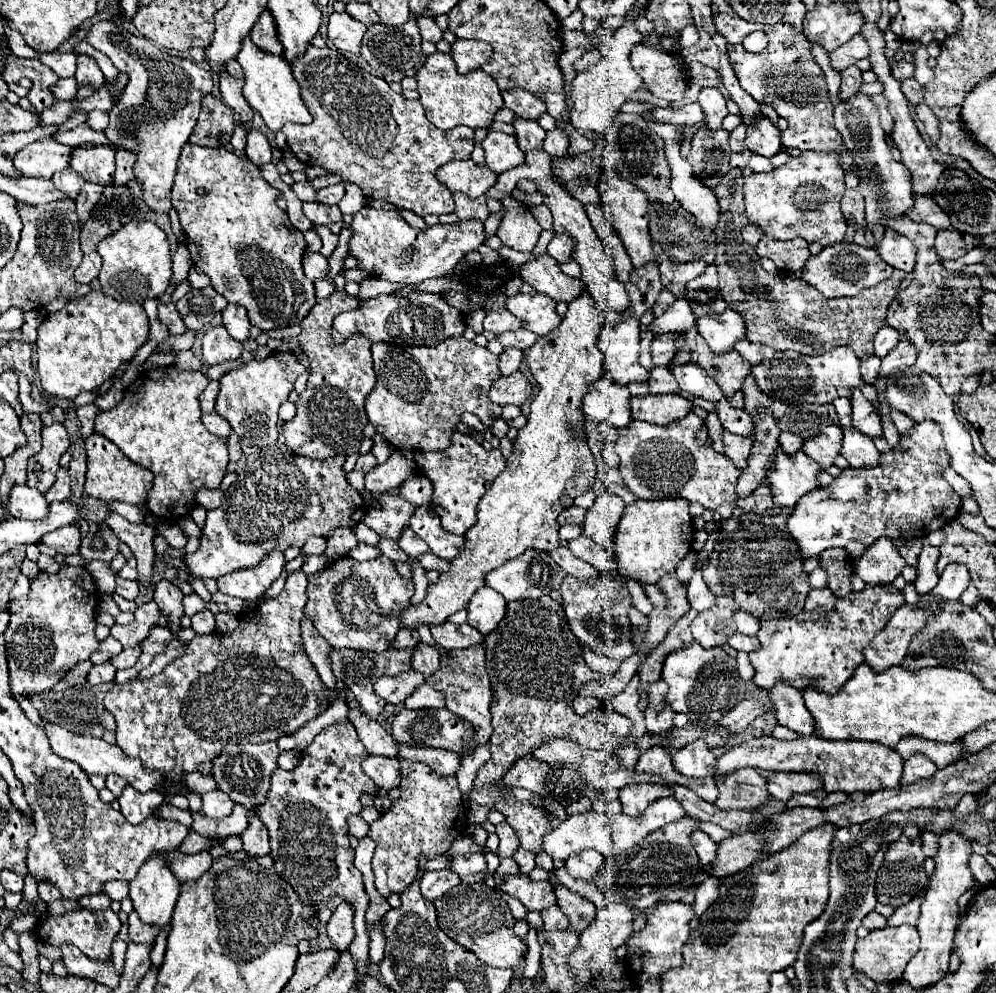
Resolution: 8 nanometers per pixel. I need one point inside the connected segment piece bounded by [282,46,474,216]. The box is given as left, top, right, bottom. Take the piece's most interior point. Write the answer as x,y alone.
365,132

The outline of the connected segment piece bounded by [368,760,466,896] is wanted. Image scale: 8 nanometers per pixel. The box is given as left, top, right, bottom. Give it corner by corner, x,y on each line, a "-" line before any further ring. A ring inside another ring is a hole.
400,760
402,764
402,796
376,822
370,824
368,836
376,842
372,868
376,874
376,890
382,896
402,892
416,878
420,856
434,858
450,850
452,842
466,830
466,812
458,782
450,776
436,776
432,768
420,762

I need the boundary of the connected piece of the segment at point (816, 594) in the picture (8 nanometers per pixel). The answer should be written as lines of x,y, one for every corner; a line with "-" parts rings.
892,584
866,586
862,592
850,592
844,598
834,596
828,588
812,590
798,616
762,622
758,632
762,648
750,654
750,664
756,670
752,682
762,690
772,690
776,682
784,680
798,690
814,686
818,692
836,694
864,662
862,650
872,642
872,636
900,606
904,606
904,594

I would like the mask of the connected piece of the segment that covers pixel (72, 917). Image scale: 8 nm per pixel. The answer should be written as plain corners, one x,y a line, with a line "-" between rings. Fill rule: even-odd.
80,908
80,910
74,910
74,912
66,912
66,914
46,914
44,920
38,920
34,932
36,932
36,938
42,942
42,944
50,944
54,948
62,946
62,944
72,944
72,946
78,946
88,958
92,960
108,960
112,950
112,942
114,938
118,936
120,932
120,918
116,912
112,912
110,908
106,910
88,910
88,908

